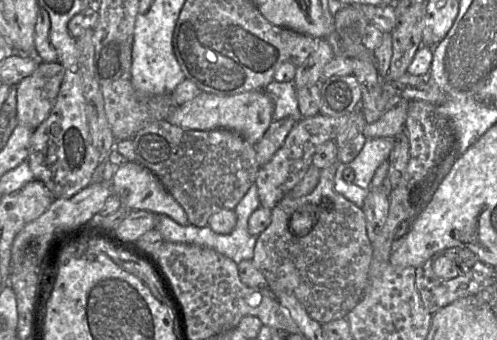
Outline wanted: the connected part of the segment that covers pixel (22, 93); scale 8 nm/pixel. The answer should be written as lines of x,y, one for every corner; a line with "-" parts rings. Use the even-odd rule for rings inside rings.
39,62
36,70
17,84
18,124
35,130
48,118
64,76
65,69
59,62

